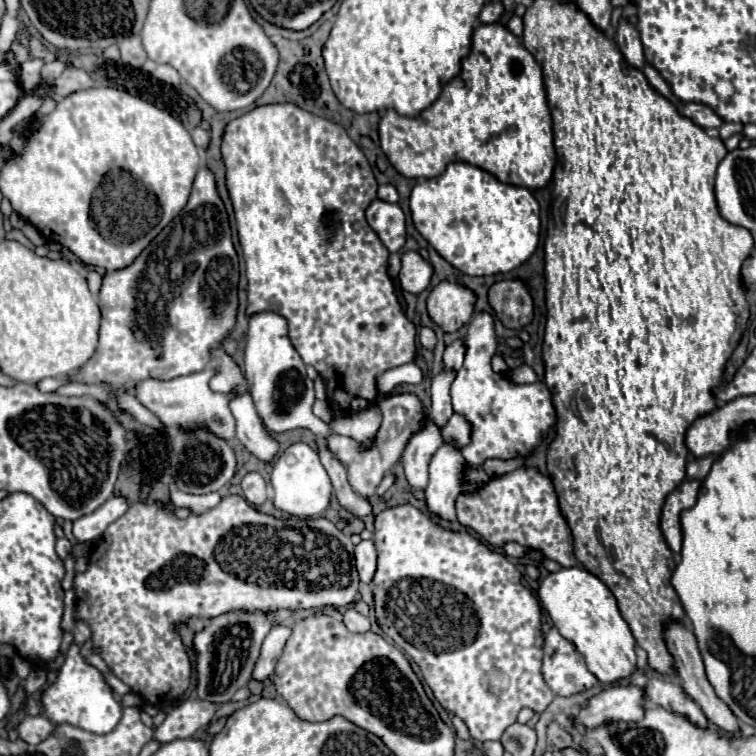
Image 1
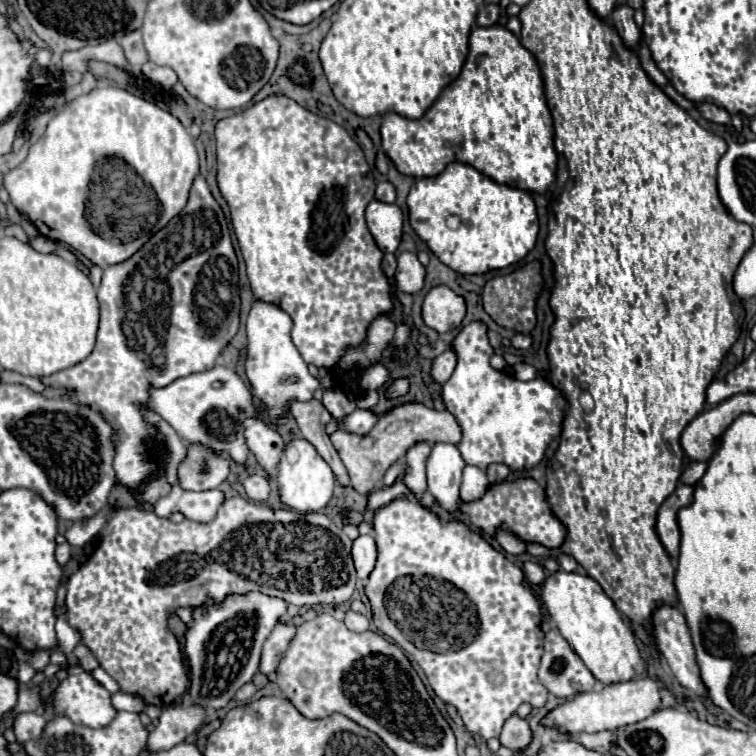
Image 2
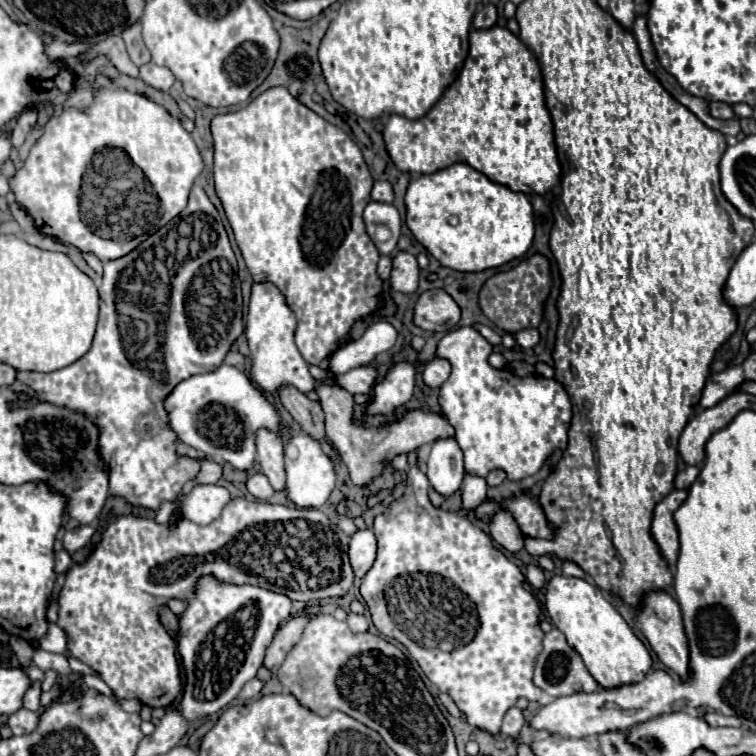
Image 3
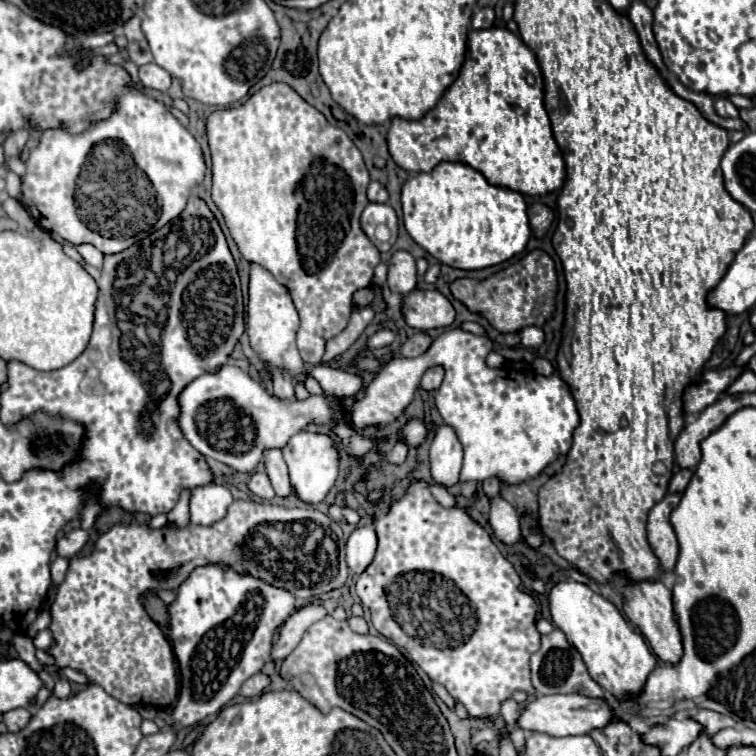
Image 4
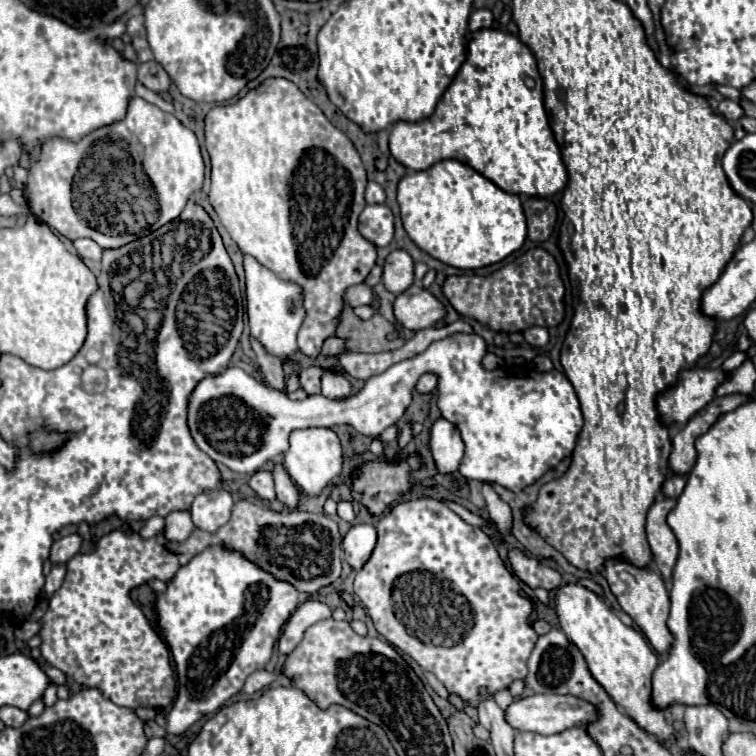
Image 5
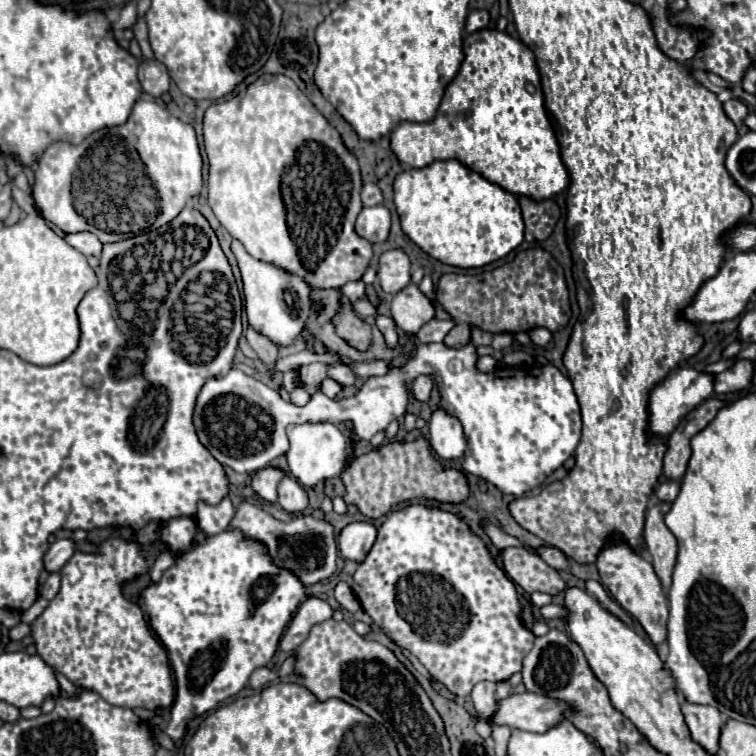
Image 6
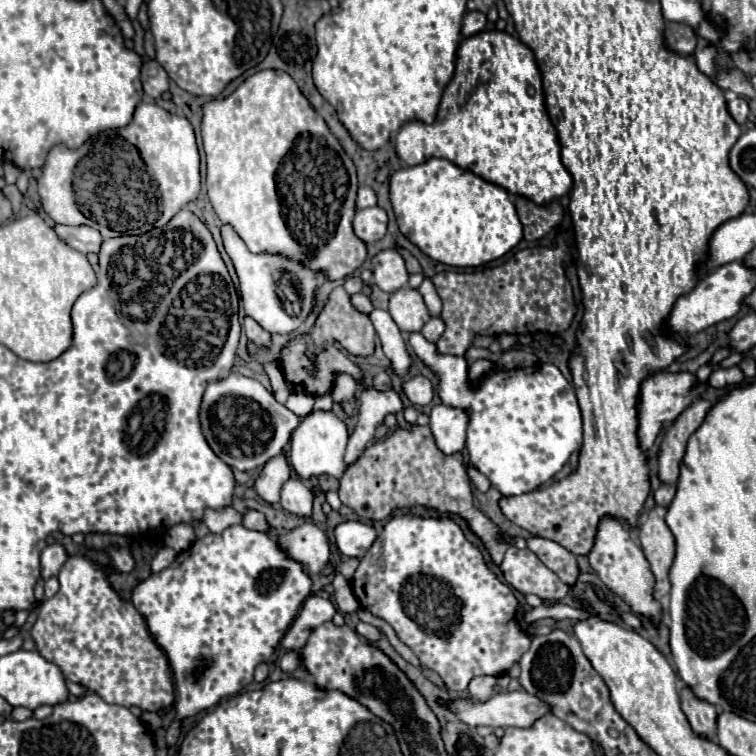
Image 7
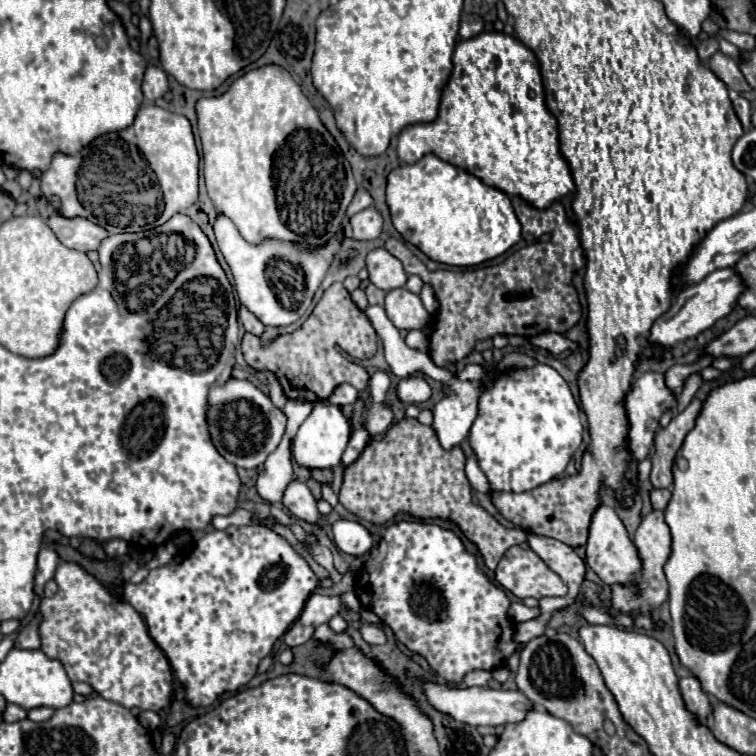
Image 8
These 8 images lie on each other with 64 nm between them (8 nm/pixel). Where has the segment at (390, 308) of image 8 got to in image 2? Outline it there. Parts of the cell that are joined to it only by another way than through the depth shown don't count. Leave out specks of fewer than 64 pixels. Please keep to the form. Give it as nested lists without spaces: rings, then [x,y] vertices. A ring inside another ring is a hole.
[[[446,286],[432,288],[422,302],[422,320],[436,332],[448,332],[460,326],[466,314],[466,302]]]

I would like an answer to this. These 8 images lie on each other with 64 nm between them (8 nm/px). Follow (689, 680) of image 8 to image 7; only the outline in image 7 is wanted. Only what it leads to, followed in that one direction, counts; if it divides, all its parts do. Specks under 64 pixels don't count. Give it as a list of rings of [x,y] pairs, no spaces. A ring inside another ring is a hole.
[[[688,686],[682,688],[680,700],[682,700],[682,710],[688,716],[694,732],[700,736],[706,736],[706,738],[714,738],[716,718],[718,718],[716,708],[710,702],[696,698],[696,694]]]

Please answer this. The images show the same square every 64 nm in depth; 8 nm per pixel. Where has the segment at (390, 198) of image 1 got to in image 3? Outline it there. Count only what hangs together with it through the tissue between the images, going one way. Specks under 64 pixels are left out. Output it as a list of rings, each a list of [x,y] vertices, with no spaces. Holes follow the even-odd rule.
[[[374,182],[374,188],[370,192],[370,198],[376,202],[392,202],[394,194],[392,194],[392,186],[390,182]]]

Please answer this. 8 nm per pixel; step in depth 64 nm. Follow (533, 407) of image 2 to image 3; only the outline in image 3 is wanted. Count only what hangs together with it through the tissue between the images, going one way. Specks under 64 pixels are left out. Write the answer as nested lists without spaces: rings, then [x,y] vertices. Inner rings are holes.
[[[464,326],[444,334],[436,348],[436,358],[450,362],[452,370],[448,380],[442,384],[438,394],[438,404],[448,424],[454,428],[454,438],[464,452],[464,470],[466,474],[486,478],[490,470],[504,470],[508,480],[522,480],[536,474],[542,464],[552,456],[556,448],[564,450],[568,446],[568,430],[572,420],[572,402],[568,392],[558,380],[548,380],[544,376],[519,377],[514,373],[492,368],[488,356],[492,346],[482,338],[472,326]]]

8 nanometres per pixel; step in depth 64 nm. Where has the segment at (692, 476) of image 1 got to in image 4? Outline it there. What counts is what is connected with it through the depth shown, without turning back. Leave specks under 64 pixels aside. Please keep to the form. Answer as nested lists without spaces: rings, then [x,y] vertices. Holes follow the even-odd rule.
[[[678,470],[672,478],[670,478],[670,484],[668,484],[668,492],[670,494],[676,494],[676,492],[684,492],[688,482],[692,478],[692,470]]]

